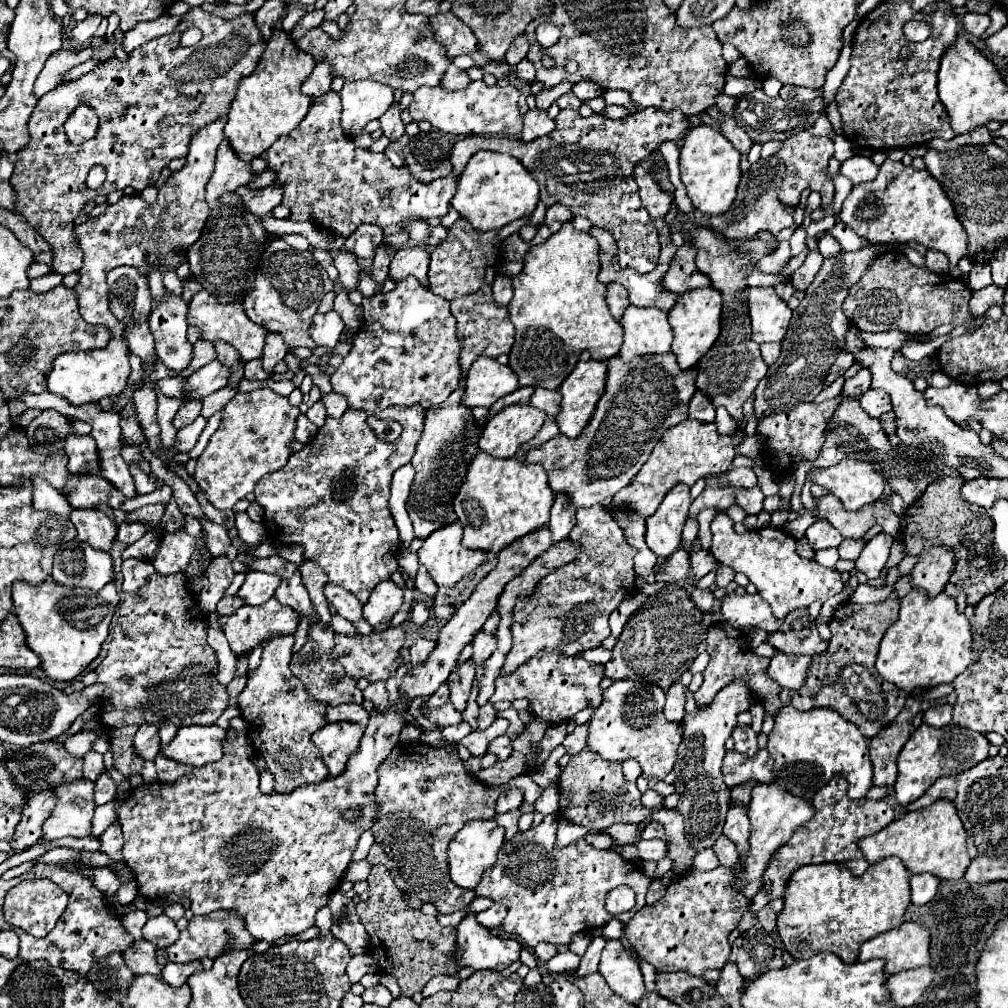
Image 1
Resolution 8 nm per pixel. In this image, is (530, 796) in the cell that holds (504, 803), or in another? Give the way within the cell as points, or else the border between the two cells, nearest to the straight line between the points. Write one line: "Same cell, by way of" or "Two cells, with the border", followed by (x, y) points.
Two cells, with the border (504, 788), (510, 788), (515, 786), (522, 788), (522, 791), (524, 792), (524, 801)

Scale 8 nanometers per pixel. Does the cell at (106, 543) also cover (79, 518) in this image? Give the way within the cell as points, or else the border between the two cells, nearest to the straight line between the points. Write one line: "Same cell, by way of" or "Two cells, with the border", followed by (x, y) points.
Same cell, by way of (93, 530)

